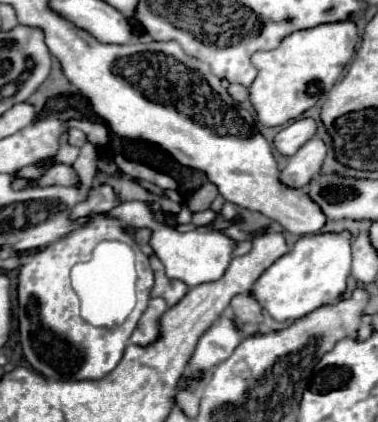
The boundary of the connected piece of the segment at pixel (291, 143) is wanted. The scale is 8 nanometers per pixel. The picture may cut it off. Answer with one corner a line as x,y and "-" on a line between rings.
298,119
284,127
276,137
274,137
274,147
280,155
292,157
306,141
310,141
316,133
316,121
312,119

